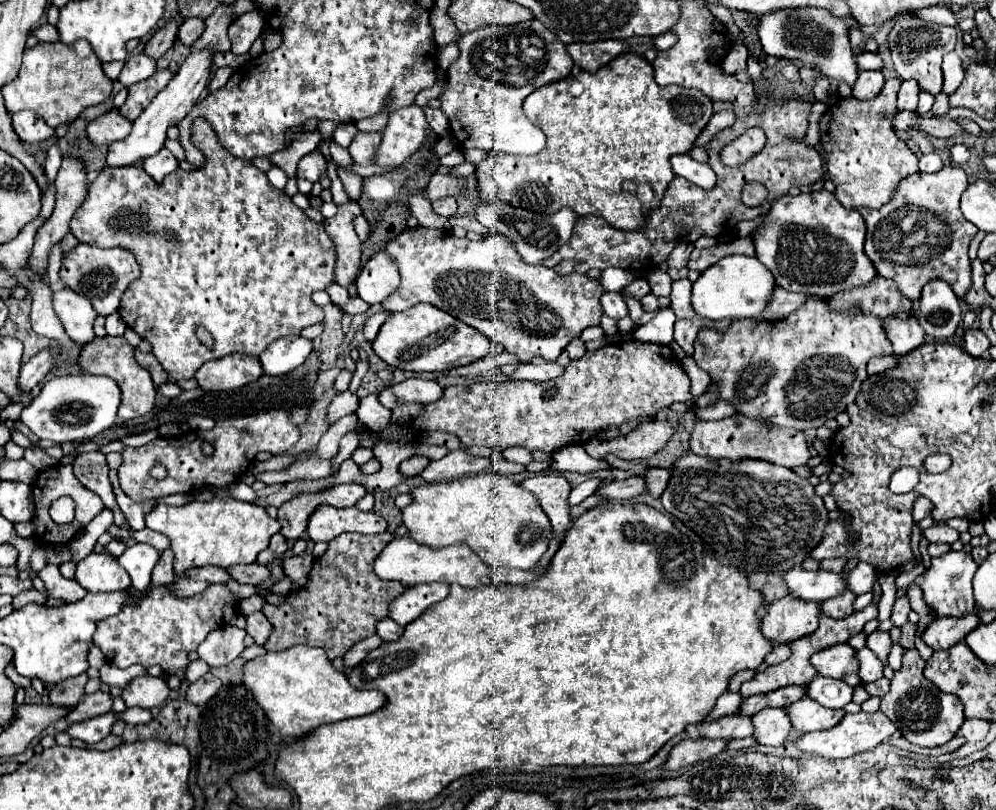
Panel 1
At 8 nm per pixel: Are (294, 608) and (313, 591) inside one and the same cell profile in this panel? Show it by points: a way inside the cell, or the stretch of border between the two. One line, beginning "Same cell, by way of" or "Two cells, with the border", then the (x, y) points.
Same cell, by way of (305, 597)

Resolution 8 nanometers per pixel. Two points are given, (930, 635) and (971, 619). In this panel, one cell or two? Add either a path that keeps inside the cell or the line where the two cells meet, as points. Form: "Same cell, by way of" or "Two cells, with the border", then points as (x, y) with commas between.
Same cell, by way of (945, 636)

